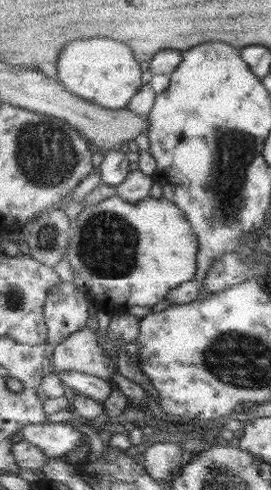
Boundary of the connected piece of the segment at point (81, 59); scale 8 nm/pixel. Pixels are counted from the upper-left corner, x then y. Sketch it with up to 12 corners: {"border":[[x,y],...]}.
{"border":[[70,44],[60,80],[86,100],[127,108],[144,86],[128,44]]}

